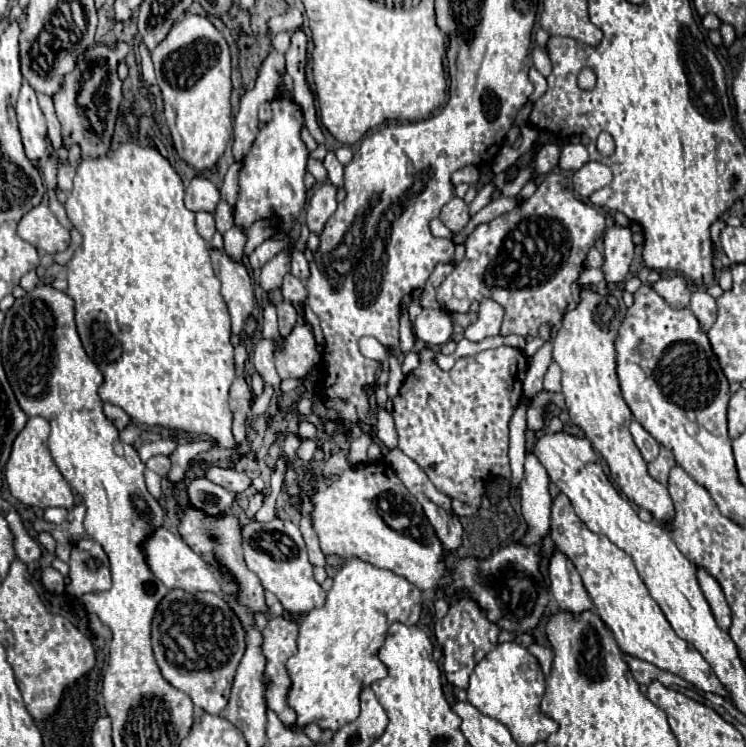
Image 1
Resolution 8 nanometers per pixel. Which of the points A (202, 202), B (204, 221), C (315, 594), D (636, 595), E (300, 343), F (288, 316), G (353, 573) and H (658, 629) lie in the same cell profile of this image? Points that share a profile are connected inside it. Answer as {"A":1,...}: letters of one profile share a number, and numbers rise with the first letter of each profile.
{"A":1,"B":2,"C":3,"D":4,"E":5,"F":6,"G":7,"H":4}

